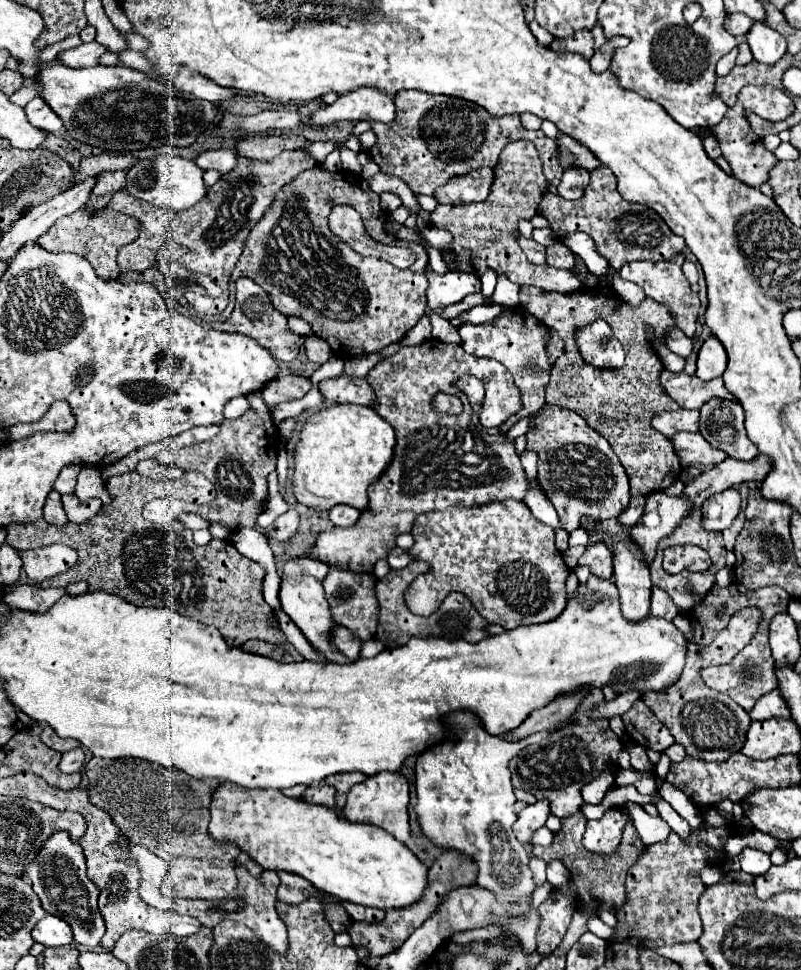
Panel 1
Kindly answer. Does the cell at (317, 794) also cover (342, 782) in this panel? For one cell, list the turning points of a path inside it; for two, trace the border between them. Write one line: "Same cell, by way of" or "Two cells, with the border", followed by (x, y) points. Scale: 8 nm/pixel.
Two cells, with the border (324, 781), (327, 785), (330, 785), (332, 788), (335, 788), (336, 810)

